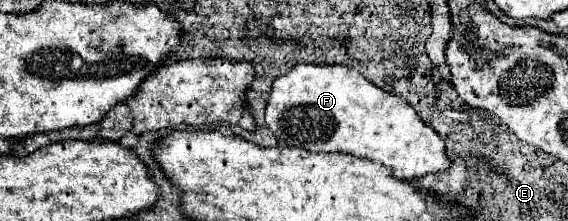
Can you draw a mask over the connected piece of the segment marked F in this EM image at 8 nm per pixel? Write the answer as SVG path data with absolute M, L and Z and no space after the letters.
M295 65L285 75L277 77L267 99L265 123L281 147L299 147L313 153L357 155L383 163L399 181L413 181L427 173L437 173L451 167L451 161L445 155L443 139L435 133L435 129L427 127L421 117L417 117L407 101L375 87L357 69L343 65Z

